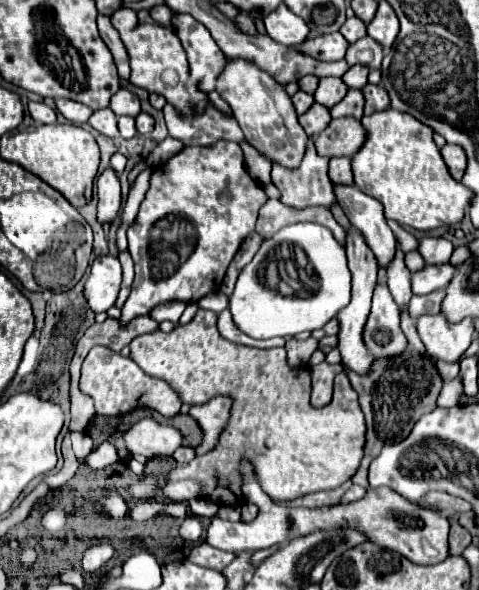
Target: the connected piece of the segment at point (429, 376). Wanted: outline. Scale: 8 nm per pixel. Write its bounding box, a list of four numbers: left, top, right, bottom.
[346,349,442,489]

